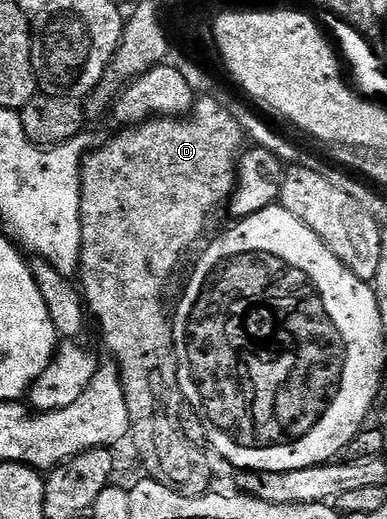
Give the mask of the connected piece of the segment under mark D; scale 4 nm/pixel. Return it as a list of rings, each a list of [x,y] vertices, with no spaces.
[[[204,94],[195,101],[194,111],[191,114],[175,116],[161,116],[148,118],[143,122],[131,126],[121,127],[120,133],[113,140],[105,142],[101,148],[96,148],[85,155],[80,166],[80,266],[78,269],[78,287],[82,293],[82,299],[87,311],[100,323],[100,336],[104,339],[104,348],[113,356],[115,367],[120,374],[120,381],[124,387],[126,410],[130,414],[130,441],[136,447],[136,456],[140,464],[145,468],[147,475],[156,480],[162,486],[173,488],[183,496],[203,496],[209,491],[208,483],[212,480],[212,468],[203,455],[201,449],[195,448],[184,437],[182,423],[182,405],[184,395],[180,393],[178,386],[178,374],[176,373],[176,358],[172,346],[172,325],[169,313],[164,313],[164,291],[172,280],[172,275],[180,268],[184,255],[199,242],[208,228],[208,215],[212,208],[227,201],[231,197],[232,189],[236,187],[236,173],[238,171],[238,157],[241,155],[240,143],[245,143],[246,135],[240,129],[238,122],[231,116],[228,106],[222,106],[215,100],[215,95]]]

